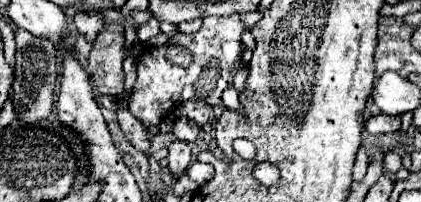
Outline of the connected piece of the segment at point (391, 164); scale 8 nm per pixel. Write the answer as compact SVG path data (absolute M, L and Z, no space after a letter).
M389 151L389 153L385 155L383 167L385 167L385 171L389 171L389 173L397 173L397 171L401 169L401 155L399 155L397 151Z

